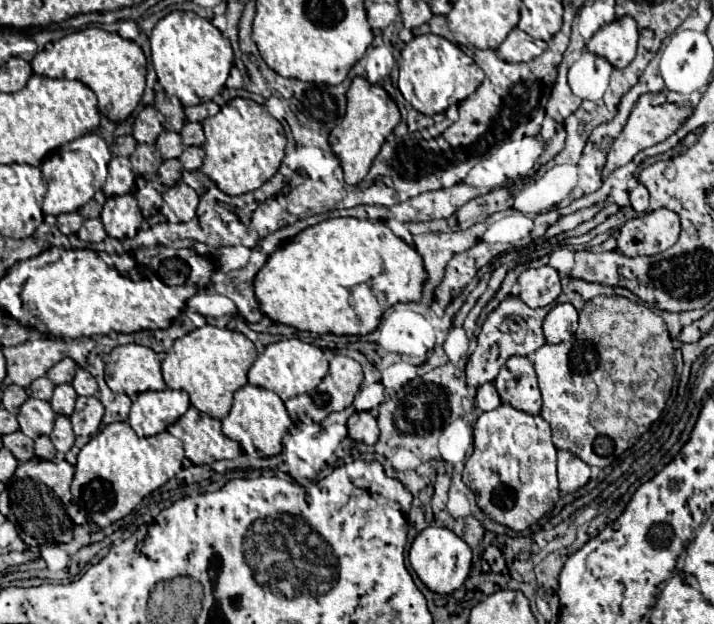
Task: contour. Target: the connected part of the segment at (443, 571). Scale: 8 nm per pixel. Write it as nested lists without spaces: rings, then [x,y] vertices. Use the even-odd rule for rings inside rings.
[[[427,527],[415,537],[409,549],[409,563],[433,593],[453,593],[463,585],[471,571],[471,547],[447,527]]]

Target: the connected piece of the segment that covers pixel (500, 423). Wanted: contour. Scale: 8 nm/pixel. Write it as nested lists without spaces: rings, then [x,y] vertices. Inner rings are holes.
[[[507,403],[499,405],[493,411],[479,415],[475,427],[475,451],[465,463],[463,483],[471,487],[477,497],[477,505],[497,523],[507,525],[515,531],[523,531],[529,525],[537,523],[559,499],[559,485],[557,485],[557,449],[551,441],[549,423],[541,415],[529,415],[519,411]]]

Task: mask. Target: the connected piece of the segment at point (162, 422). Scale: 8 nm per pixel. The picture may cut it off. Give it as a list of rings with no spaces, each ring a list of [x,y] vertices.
[[[145,391],[139,393],[131,405],[127,423],[139,437],[149,437],[165,431],[189,409],[189,395],[185,391]]]

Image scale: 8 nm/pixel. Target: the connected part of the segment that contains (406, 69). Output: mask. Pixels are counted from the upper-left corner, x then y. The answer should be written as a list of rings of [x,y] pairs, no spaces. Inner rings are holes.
[[[427,33],[415,37],[401,51],[398,60],[399,77],[397,86],[403,97],[414,109],[425,115],[443,113],[449,105],[457,105],[467,99],[485,79],[483,69],[467,57],[457,45],[445,37]]]

